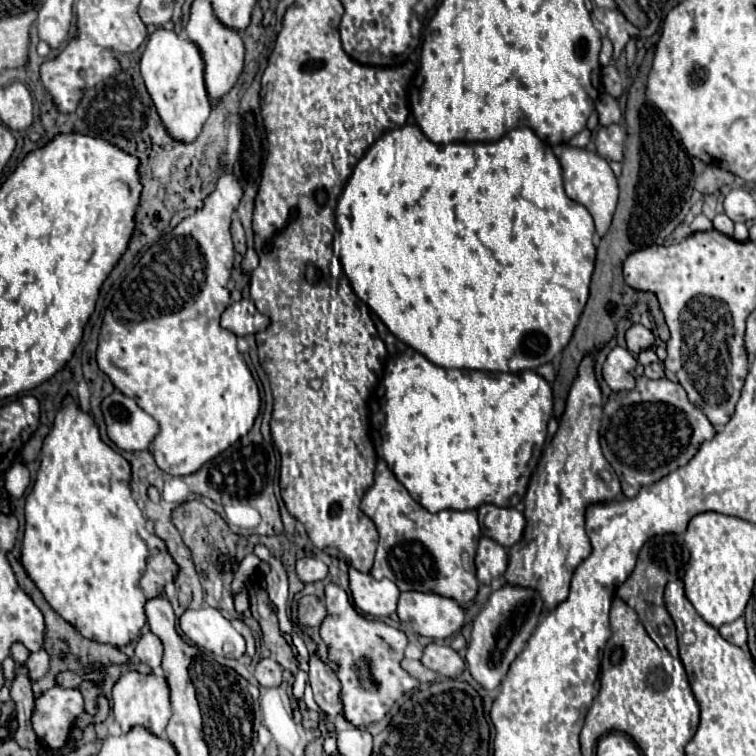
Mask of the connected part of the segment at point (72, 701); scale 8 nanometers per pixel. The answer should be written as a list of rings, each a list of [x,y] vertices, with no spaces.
[[[53,686],[35,700],[33,728],[43,746],[61,748],[67,742],[69,730],[77,714],[83,714],[83,696],[79,690]]]

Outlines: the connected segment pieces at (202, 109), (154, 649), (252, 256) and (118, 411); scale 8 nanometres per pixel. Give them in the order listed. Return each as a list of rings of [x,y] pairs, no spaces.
[[[159,28],[149,36],[141,56],[141,76],[169,136],[177,142],[193,142],[211,114],[211,100],[203,82],[203,58],[199,48],[193,42],[181,40],[173,30]]]
[[[143,632],[137,646],[135,646],[135,656],[147,664],[149,668],[153,668],[155,672],[161,666],[161,658],[163,658],[163,644],[161,640],[153,634],[153,632]]]
[[[249,248],[243,256],[243,262],[241,262],[241,272],[247,274],[247,272],[253,272],[257,268],[257,254]]]
[[[119,390],[101,400],[101,412],[109,440],[121,450],[147,450],[159,432],[157,420],[141,410],[133,398],[127,398]]]

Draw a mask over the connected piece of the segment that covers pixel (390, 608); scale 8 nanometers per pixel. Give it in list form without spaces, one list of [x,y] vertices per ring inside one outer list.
[[[349,568],[349,590],[355,606],[369,616],[389,616],[397,608],[399,588],[391,580],[373,580],[371,574]]]

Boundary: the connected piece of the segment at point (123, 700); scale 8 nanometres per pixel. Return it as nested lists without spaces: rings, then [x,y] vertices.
[[[125,672],[113,688],[111,708],[115,720],[119,722],[123,732],[129,732],[133,726],[143,726],[147,732],[155,736],[165,734],[165,726],[171,718],[171,704],[169,704],[169,688],[163,676],[159,674],[139,674],[139,672]]]

